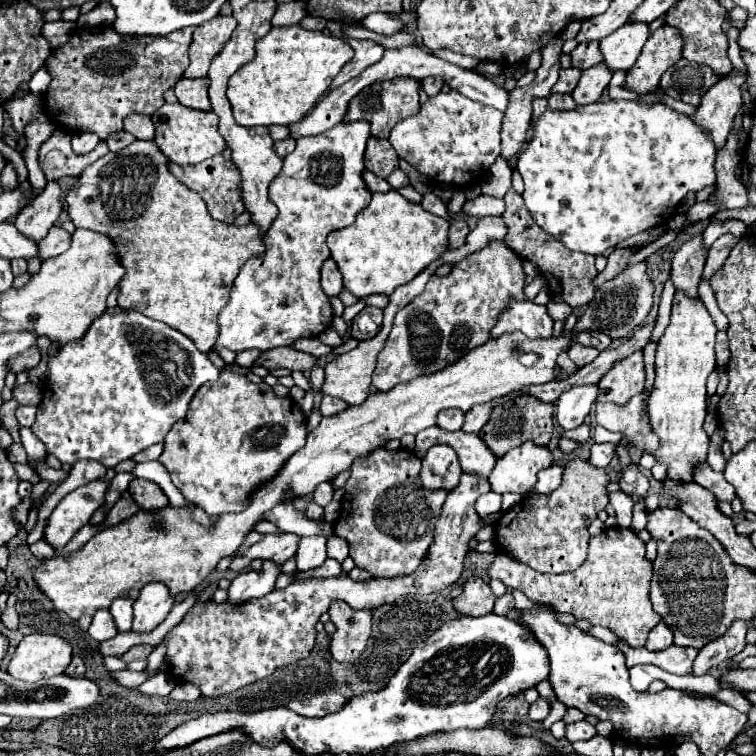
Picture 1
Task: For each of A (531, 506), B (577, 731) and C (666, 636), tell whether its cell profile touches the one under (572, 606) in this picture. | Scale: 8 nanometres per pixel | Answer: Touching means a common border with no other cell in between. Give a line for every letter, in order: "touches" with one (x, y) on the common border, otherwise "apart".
A: touches (545, 572)
B: apart
C: touches (650, 631)

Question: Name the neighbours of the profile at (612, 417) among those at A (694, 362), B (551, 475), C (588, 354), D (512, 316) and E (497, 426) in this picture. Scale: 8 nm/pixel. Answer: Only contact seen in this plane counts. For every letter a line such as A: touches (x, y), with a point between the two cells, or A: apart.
A: touches (652, 429)
B: apart
C: apart
D: apart
E: apart

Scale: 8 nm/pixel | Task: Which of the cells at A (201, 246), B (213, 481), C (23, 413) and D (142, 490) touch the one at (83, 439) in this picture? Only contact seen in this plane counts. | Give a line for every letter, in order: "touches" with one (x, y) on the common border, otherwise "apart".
A: touches (166, 324)
B: touches (189, 403)
C: touches (34, 417)
D: apart

